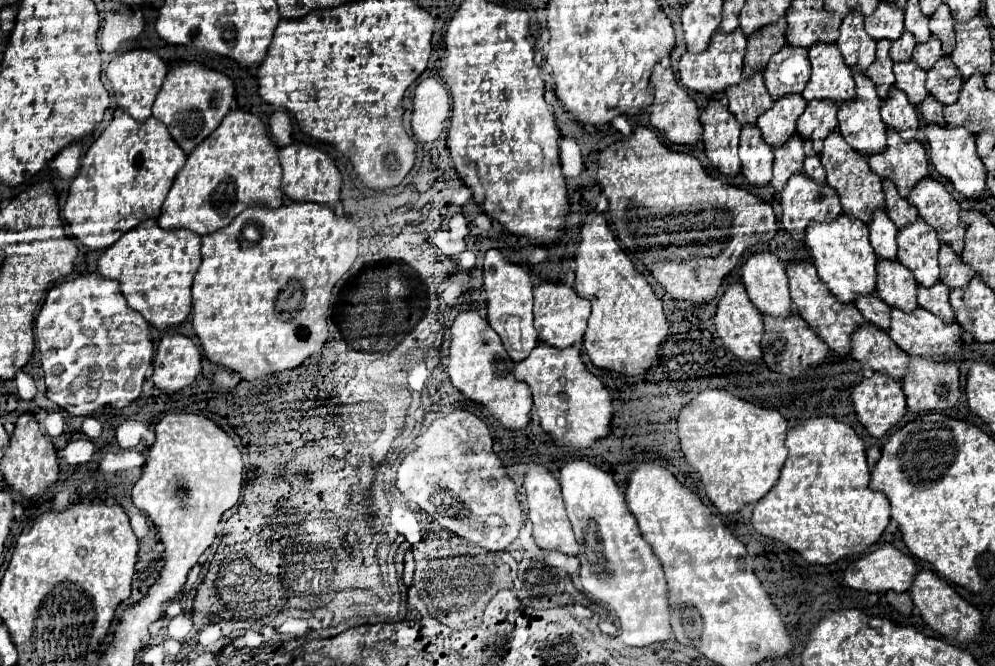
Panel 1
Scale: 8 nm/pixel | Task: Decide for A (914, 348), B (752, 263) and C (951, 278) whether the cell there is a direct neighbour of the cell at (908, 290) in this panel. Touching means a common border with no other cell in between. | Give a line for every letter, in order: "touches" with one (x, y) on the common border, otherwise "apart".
A: touches (903, 309)
B: apart
C: apart

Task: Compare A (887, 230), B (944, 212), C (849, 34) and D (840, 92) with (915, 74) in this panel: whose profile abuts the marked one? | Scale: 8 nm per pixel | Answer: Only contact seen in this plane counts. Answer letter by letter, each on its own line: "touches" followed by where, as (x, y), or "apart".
A: apart
B: apart
C: apart
D: apart

